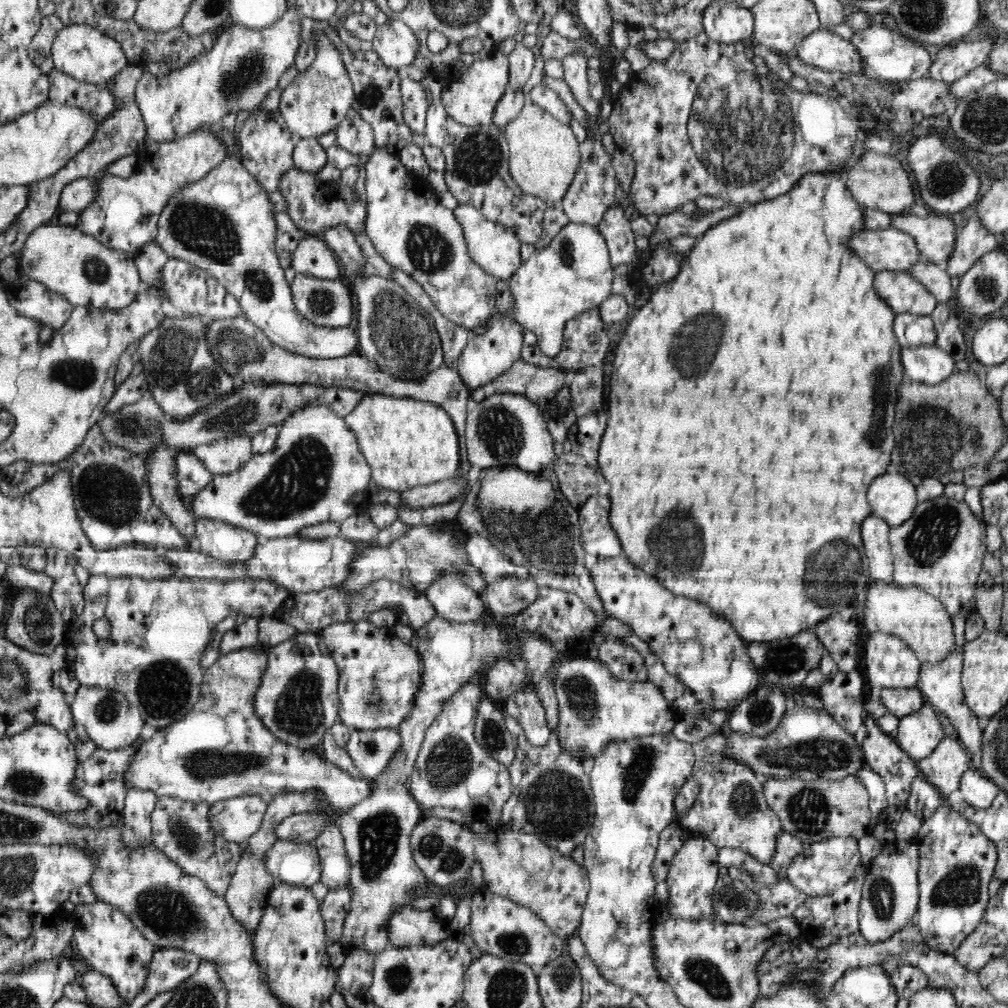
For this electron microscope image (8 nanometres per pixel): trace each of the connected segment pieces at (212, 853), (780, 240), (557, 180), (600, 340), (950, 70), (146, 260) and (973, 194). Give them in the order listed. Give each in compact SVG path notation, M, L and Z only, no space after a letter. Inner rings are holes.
M159 796L151 814L151 836L156 847L176 861L185 873L200 877L210 891L223 896L242 856L243 844L224 840L209 821L209 804Z
M844 168L844 170L840 170L840 172L826 172L826 174L812 174L812 175L807 175L807 176L804 176L804 177L803 177L803 179L801 179L801 180L800 180L800 181L799 181L799 183L797 183L797 184L796 184L796 185L795 185L795 188L792 188L792 191L788 191L788 192L787 192L787 194L784 194L784 195L782 195L782 196L778 196L778 198L776 198L776 199L772 199L772 200L764 200L764 201L763 201L763 202L758 202L758 204L754 204L754 205L752 205L752 206L748 206L748 207L747 207L747 208L746 208L746 209L744 209L744 210L741 210L741 212L738 212L738 214L734 214L734 216L730 216L730 218L726 218L726 220L720 220L720 222L718 222L718 224L716 224L716 226L712 226L712 228L708 228L708 230L706 230L706 232L704 232L704 234L702 234L702 237L700 237L700 238L697 238L697 239L696 239L696 240L693 240L693 243L694 243L694 244L695 244L695 245L694 245L694 246L693 246L693 247L692 247L692 248L690 248L690 252L688 252L688 254L685 254L685 257L684 257L684 263L683 263L683 268L680 268L680 274L678 274L678 276L676 276L676 278L674 278L674 280L668 280L668 282L667 282L667 283L665 283L665 284L664 284L664 285L663 285L663 286L662 286L662 287L659 287L659 288L658 288L658 290L656 290L656 292L652 292L652 293L651 293L651 296L650 296L650 298L648 298L648 300L647 300L647 303L646 303L646 304L644 304L644 305L643 305L643 306L642 306L642 307L640 307L640 308L638 308L638 310L636 310L636 311L635 311L635 313L634 313L634 318L630 318L630 321L628 321L628 322L627 322L627 325L626 325L626 328L625 328L625 332L624 332L624 336L622 336L622 338L621 338L621 339L620 339L620 341L619 341L619 342L618 342L618 345L617 345L617 348L616 348L616 353L615 353L615 354L616 354L616 356L614 356L614 362L613 362L613 364L612 364L612 374L610 374L610 394L608 394L608 408L606 408L606 409L605 409L605 411L606 411L606 413L607 413L607 414L608 414L608 426L606 426L606 432L604 432L604 436L603 436L603 438L602 438L602 442L601 442L601 444L600 444L600 452L599 452L599 453L600 453L600 454L599 454L599 456L598 456L598 467L600 467L600 470L599 470L599 473L601 473L601 474L602 474L602 476L603 476L603 477L604 477L604 478L605 478L605 479L606 479L606 482L608 482L608 484L610 484L610 495L609 495L609 500L610 500L610 504L611 504L611 509L610 509L610 515L609 515L609 526L611 526L611 527L612 527L612 528L613 528L613 531L614 531L614 532L615 532L615 533L616 533L616 536L617 536L617 538L618 538L618 539L619 539L619 541L620 541L620 544L621 544L621 550L622 550L622 551L623 551L623 555L624 555L624 556L626 556L626 557L628 557L628 558L629 558L629 560L630 560L630 561L631 561L631 562L632 562L632 564L634 564L634 565L635 565L635 566L636 566L636 567L637 567L637 568L640 568L640 571L644 571L644 572L646 572L646 573L647 573L647 574L648 574L648 575L650 575L650 576L652 576L652 577L655 577L655 578L656 578L656 579L657 579L657 580L658 580L658 581L660 581L660 582L661 582L661 583L663 583L663 585L664 585L664 588L667 588L667 589L668 589L668 590L669 590L669 591L670 591L670 592L673 592L673 594L675 594L675 595L676 595L676 596L685 596L685 598L688 598L688 599L691 599L691 600L696 600L696 601L697 601L697 602L700 602L700 603L704 603L704 604L708 604L708 606L710 606L710 608L712 608L712 610L714 610L714 614L718 614L718 616L722 616L722 618L726 618L726 620L728 620L728 622L730 622L730 624L731 624L731 625L732 625L732 627L734 627L734 628L735 628L735 629L736 629L736 632L738 632L738 634L739 634L739 635L740 635L740 636L741 636L741 637L742 637L742 638L743 638L743 639L744 639L744 640L745 640L745 641L748 641L748 642L749 642L749 643L750 643L750 642L760 642L760 643L762 643L762 642L772 642L772 640L784 640L784 639L788 639L788 638L792 638L792 636L797 636L797 635L799 635L799 633L800 633L800 632L803 632L803 631L810 631L810 630L813 630L813 631L814 631L814 633L815 633L815 634L816 634L816 636L817 636L817 637L818 637L818 638L819 638L819 641L820 641L820 642L821 642L821 643L822 643L822 644L823 644L823 646L824 646L824 650L826 650L826 651L827 651L827 652L829 652L829 653L830 653L830 654L831 654L831 655L832 655L832 656L833 656L833 659L834 659L834 660L836 660L836 661L837 661L837 660L838 660L838 658L839 658L839 657L840 657L840 656L842 656L842 655L844 655L844 654L846 654L846 652L848 652L848 650L849 650L849 649L854 649L854 648L855 648L855 646L856 646L856 645L857 645L857 636L858 636L858 632L860 632L860 630L858 630L858 626L857 626L857 625L856 625L856 622L854 622L854 619L853 619L853 620L850 620L850 621L844 621L844 620L842 620L842 617L840 617L840 613L839 613L839 612L840 612L840 610L842 610L842 608L844 608L844 606L850 606L850 604L852 604L852 600L856 600L856 607L858 607L858 600L861 600L861 602L860 602L860 606L862 606L862 604L863 604L863 603L864 603L864 602L865 602L865 597L866 597L866 593L865 593L865 592L864 592L864 586L866 586L866 572L867 572L867 571L868 571L868 568L867 568L867 558L866 558L866 553L865 553L865 548L864 548L864 543L863 543L863 540L862 540L862 539L861 539L861 532L860 532L860 527L861 527L861 522L862 522L862 521L863 521L863 520L864 520L864 519L865 519L865 518L868 518L868 516L870 516L870 515L871 515L871 509L870 509L870 504L869 504L869 503L868 503L868 502L867 502L867 496L866 496L866 490L868 490L868 488L869 488L869 486L870 486L870 483L871 483L871 482L872 482L872 480L874 480L874 478L877 478L877 477L878 477L878 476L882 476L882 474L884 474L884 472L886 472L886 468L888 468L888 464L890 464L890 454L892 454L892 448L894 448L894 436L892 436L892 416L894 416L894 406L895 406L895 404L896 404L896 401L897 401L897 386L898 386L898 385L899 385L899 384L900 384L900 383L901 383L901 382L902 382L902 381L904 381L904 380L905 380L905 379L906 379L906 376L905 376L905 374L904 374L904 372L903 372L903 367L902 367L902 366L901 366L901 346L900 346L900 345L899 345L899 342L898 342L898 341L897 341L897 338L896 338L896 335L895 335L895 334L894 334L894 331L893 331L893 318L894 318L894 316L895 316L895 312L894 312L894 311L893 311L893 310L892 310L892 309L891 309L891 308L890 308L890 307L889 307L889 306L888 306L888 303L886 303L886 302L884 302L884 301L883 301L883 300L882 300L882 299L881 299L881 298L880 298L880 297L879 297L879 296L878 296L878 295L877 295L877 294L876 294L876 293L875 293L875 290L873 290L873 276L874 276L874 275L875 275L875 271L874 271L874 270L872 270L872 269L871 269L871 268L870 268L870 267L869 267L869 266L868 266L868 265L867 265L867 264L866 264L866 263L864 263L864 262L863 262L863 260L861 260L861 259L860 259L860 258L859 258L859 256L857 256L857 255L856 255L856 254L853 254L853 252L852 252L852 251L851 251L851 250L849 250L849 247L848 247L848 246L847 246L847 244L845 244L845 241L847 241L847 240L848 240L848 239L849 239L849 236L852 236L852 235L853 235L853 234L854 234L854 233L855 233L855 232L856 232L856 231L861 231L861 230L862 230L862 229L864 229L864 226L863 226L863 214L862 214L862 211L863 211L863 207L862 207L862 206L861 206L861 205L860 205L860 204L859 204L859 202L858 202L858 201L857 201L857 200L856 200L856 199L855 199L855 198L853 198L853 196L852 196L852 195L851 195L851 193L850 193L850 192L849 192L849 190L848 190L848 189L847 189L847 186L845 186L845 181L844 181L844 172L846 172L846 171L847 171L847 170L848 170L848 168Z
M528 102L518 116L505 126L509 148L510 176L518 187L549 204L560 204L580 164L580 144L570 125L558 121L533 102Z
M598 308L583 312L576 318L568 320L566 328L564 328L562 350L556 356L551 357L544 354L539 349L539 346L534 344L532 348L524 346L524 350L522 350L524 354L522 354L521 359L538 368L557 368L568 373L573 373L586 367L602 366L604 358L606 358L607 347L610 346L610 339L608 339L608 334L606 333L607 329L608 326L602 322Z
M970 38L945 46L932 58L928 76L952 84L974 67L986 64L994 42L970 42Z
M156 240L140 248L133 256L143 287L152 288L155 293L162 294L162 268L169 256L157 246Z
M926 136L916 140L916 144L908 150L907 161L916 184L916 193L921 196L928 208L950 215L964 210L978 200L978 174L958 154L954 156L950 148L944 148L940 138Z

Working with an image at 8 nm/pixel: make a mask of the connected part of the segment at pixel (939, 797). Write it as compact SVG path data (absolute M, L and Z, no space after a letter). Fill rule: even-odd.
M921 774L912 780L908 802L904 809L914 813L920 820L924 821L941 805L944 796L933 787Z

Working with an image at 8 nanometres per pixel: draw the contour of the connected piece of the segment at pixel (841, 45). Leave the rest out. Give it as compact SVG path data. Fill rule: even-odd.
M826 29L811 32L795 47L797 57L809 67L824 71L863 72L860 56L851 41Z

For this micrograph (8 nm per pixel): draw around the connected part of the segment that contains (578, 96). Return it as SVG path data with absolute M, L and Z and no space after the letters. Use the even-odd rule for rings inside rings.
M584 51L570 52L561 61L563 62L563 79L570 89L572 89L574 99L582 105L588 116L597 119L600 105L596 104L591 98L591 87L586 75L586 70L588 70L588 66L586 65L588 62L587 53Z

